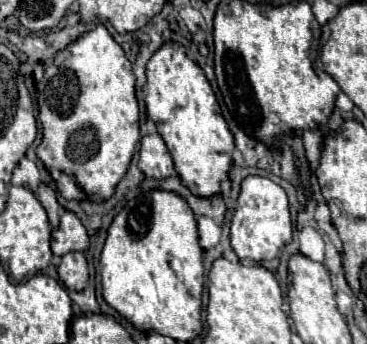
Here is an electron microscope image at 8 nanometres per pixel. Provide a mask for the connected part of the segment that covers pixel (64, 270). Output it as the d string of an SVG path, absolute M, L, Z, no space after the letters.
M82 252L66 254L58 266L58 276L68 290L82 292L88 282L88 264L84 254Z

